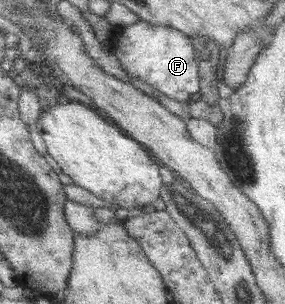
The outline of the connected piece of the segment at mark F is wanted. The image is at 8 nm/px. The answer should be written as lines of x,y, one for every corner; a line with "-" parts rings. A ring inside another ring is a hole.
146,20
120,29
117,33
117,52
122,59
124,69
132,76
139,77
150,86
155,86
161,93
167,94
183,103
191,103
193,96
202,93
202,67
198,62
198,48
193,38
182,30
171,26
158,25

